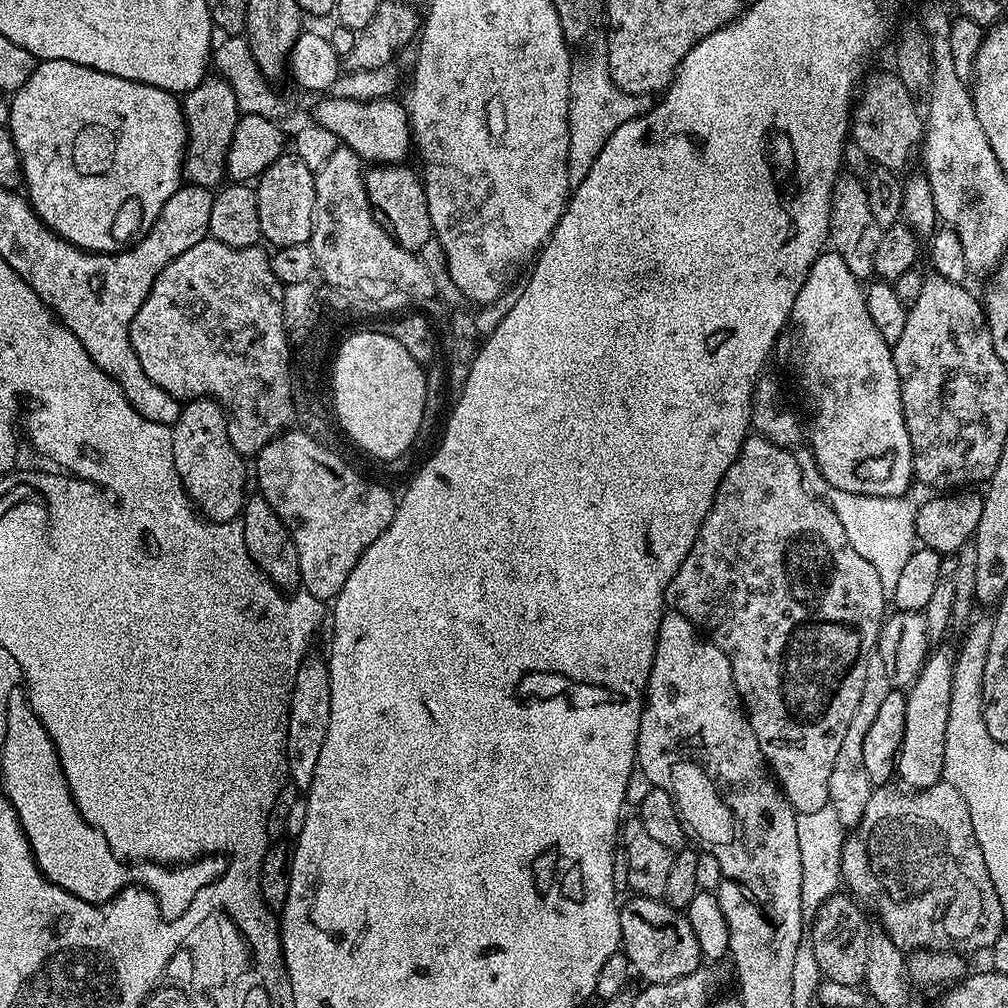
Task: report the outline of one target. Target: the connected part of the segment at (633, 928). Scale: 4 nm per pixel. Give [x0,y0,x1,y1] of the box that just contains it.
[620,895,702,984]

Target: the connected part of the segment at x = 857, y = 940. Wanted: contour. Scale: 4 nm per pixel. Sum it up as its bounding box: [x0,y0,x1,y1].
[810,894,870,987]

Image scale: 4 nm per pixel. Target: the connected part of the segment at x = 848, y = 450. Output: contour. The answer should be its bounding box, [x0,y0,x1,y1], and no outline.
[788,250,914,496]

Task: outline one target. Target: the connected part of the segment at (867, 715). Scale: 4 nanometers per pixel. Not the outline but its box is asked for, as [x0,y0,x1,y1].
[828,652,893,829]

